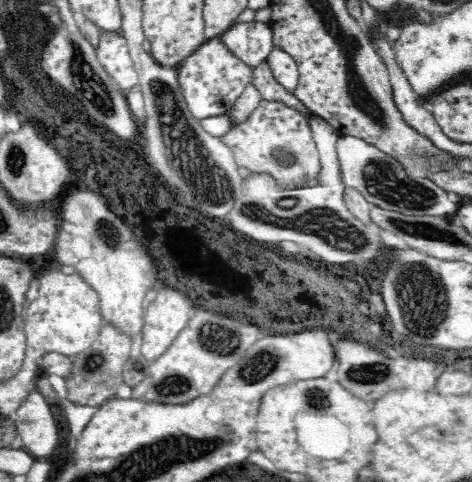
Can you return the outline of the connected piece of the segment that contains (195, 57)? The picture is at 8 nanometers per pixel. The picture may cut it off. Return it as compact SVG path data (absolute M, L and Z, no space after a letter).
M221 35L201 43L176 67L176 80L193 118L200 121L205 118L229 116L237 98L243 94L243 90L250 82L251 69L251 66L227 48Z

